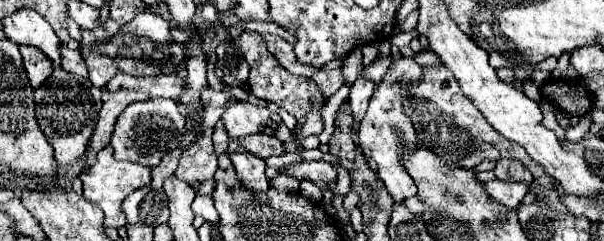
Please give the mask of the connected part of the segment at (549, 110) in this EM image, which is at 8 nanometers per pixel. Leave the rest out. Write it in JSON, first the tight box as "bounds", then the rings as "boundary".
{"bounds":[540,101,565,140],"boundary":[[[547,101],[542,102],[540,109],[543,113],[543,124],[548,129],[553,129],[559,140],[565,140],[565,131],[561,128],[556,120],[557,108]]]}

